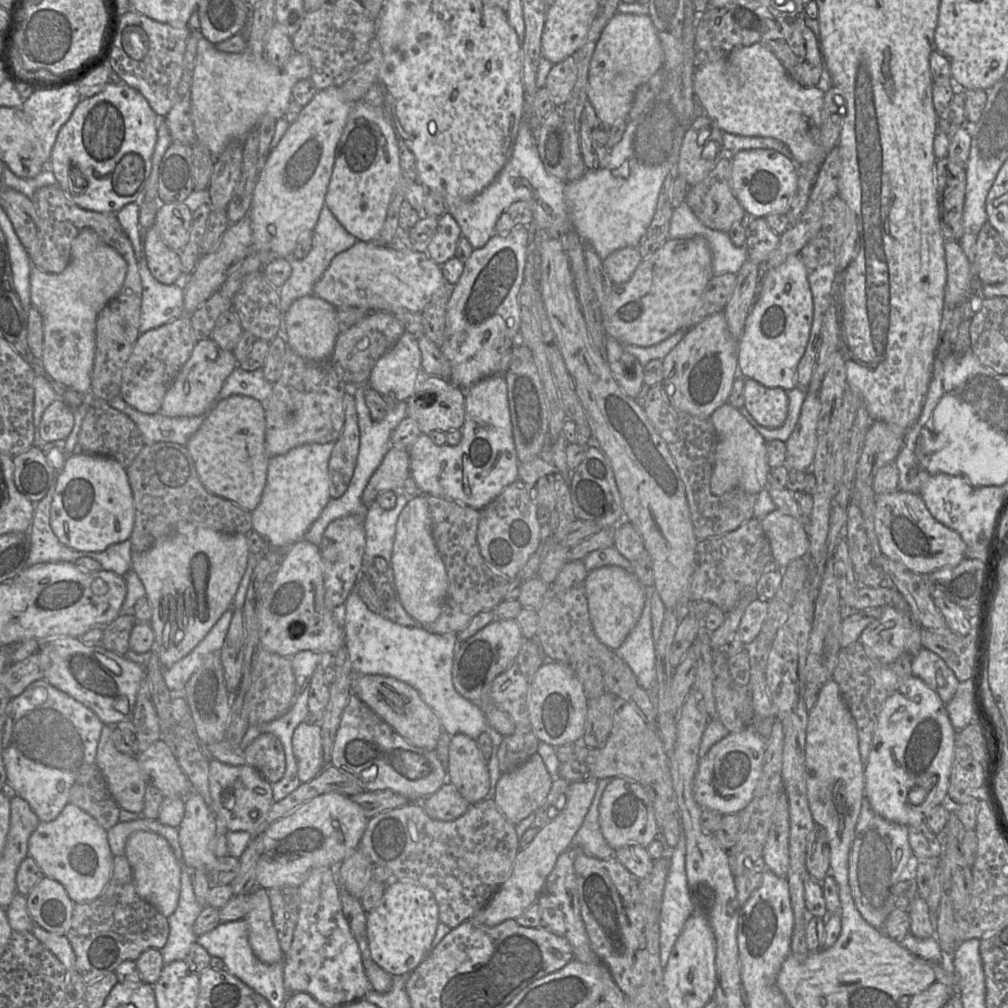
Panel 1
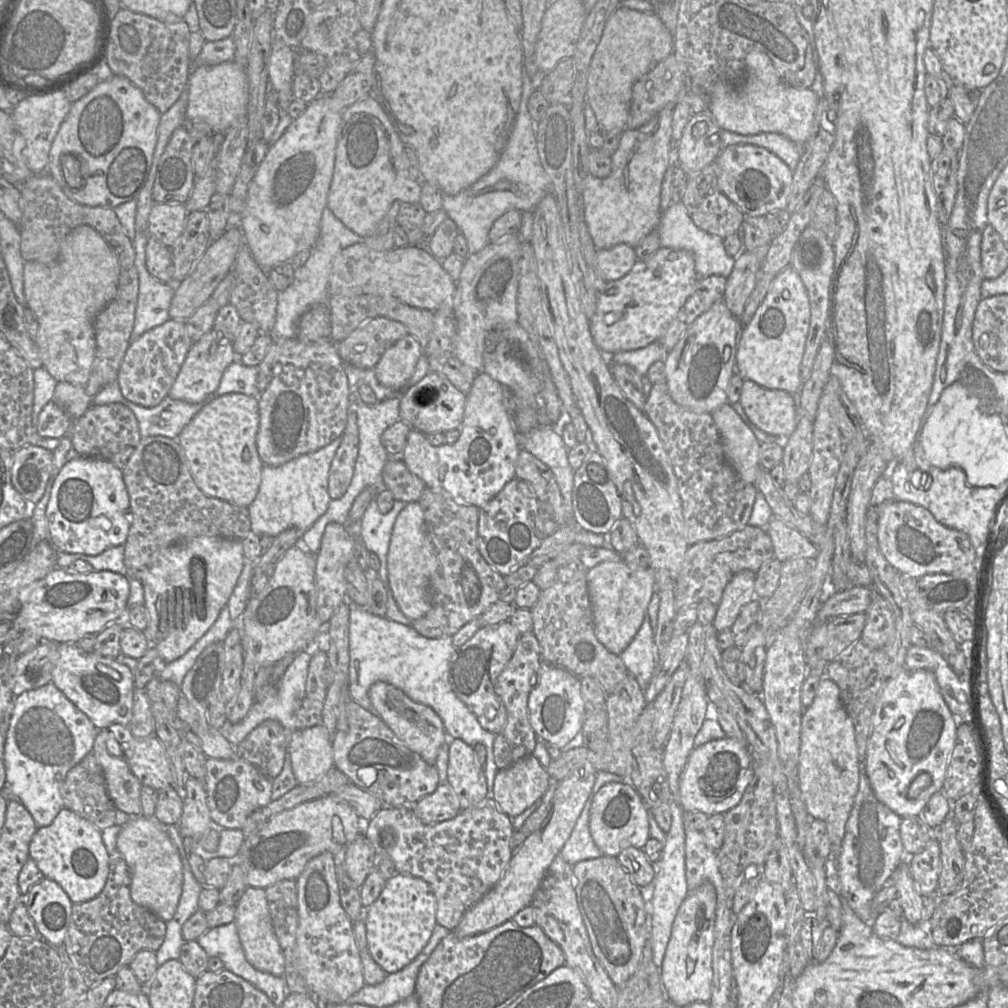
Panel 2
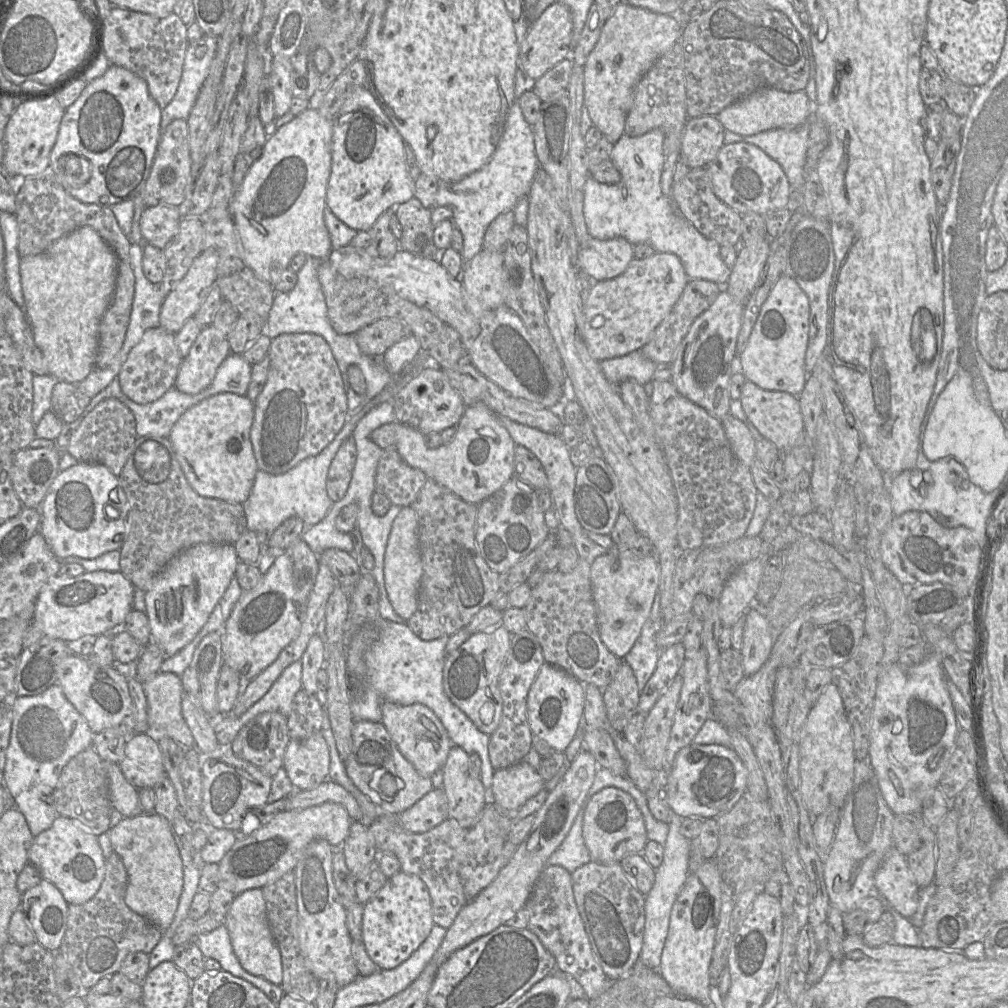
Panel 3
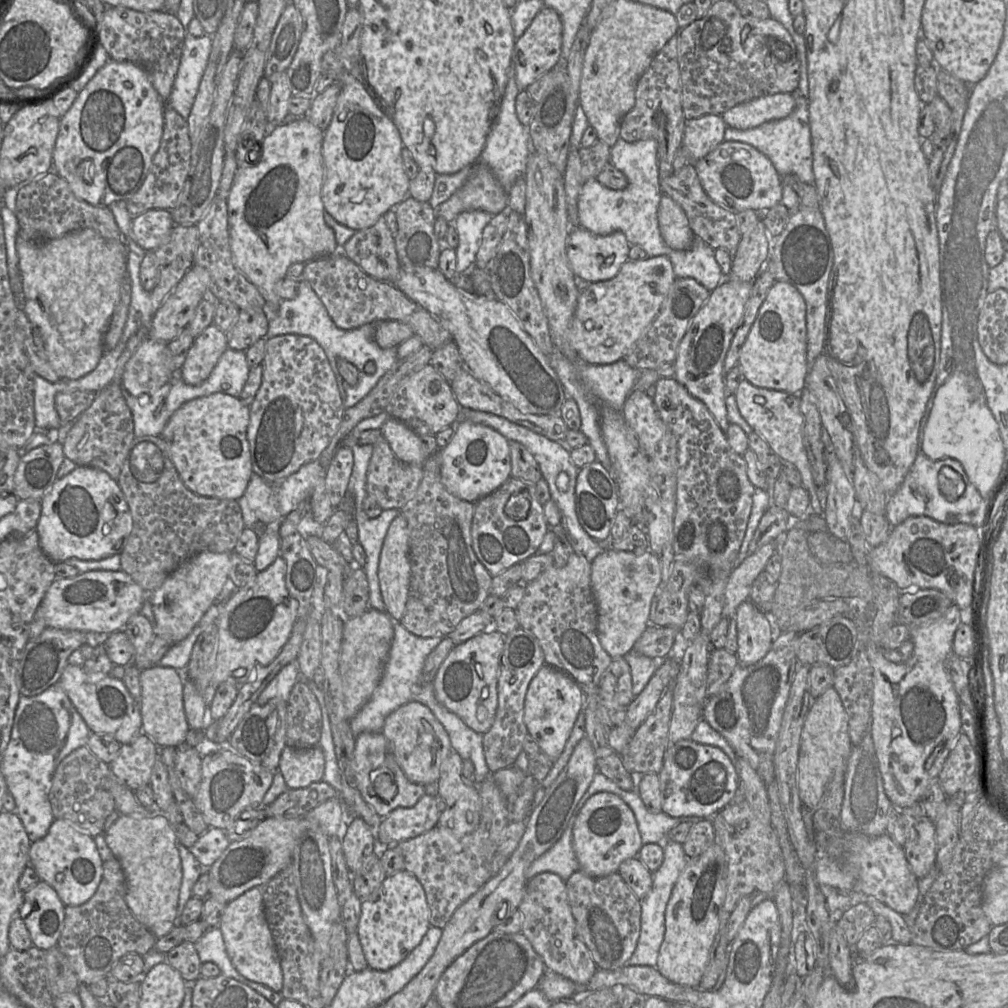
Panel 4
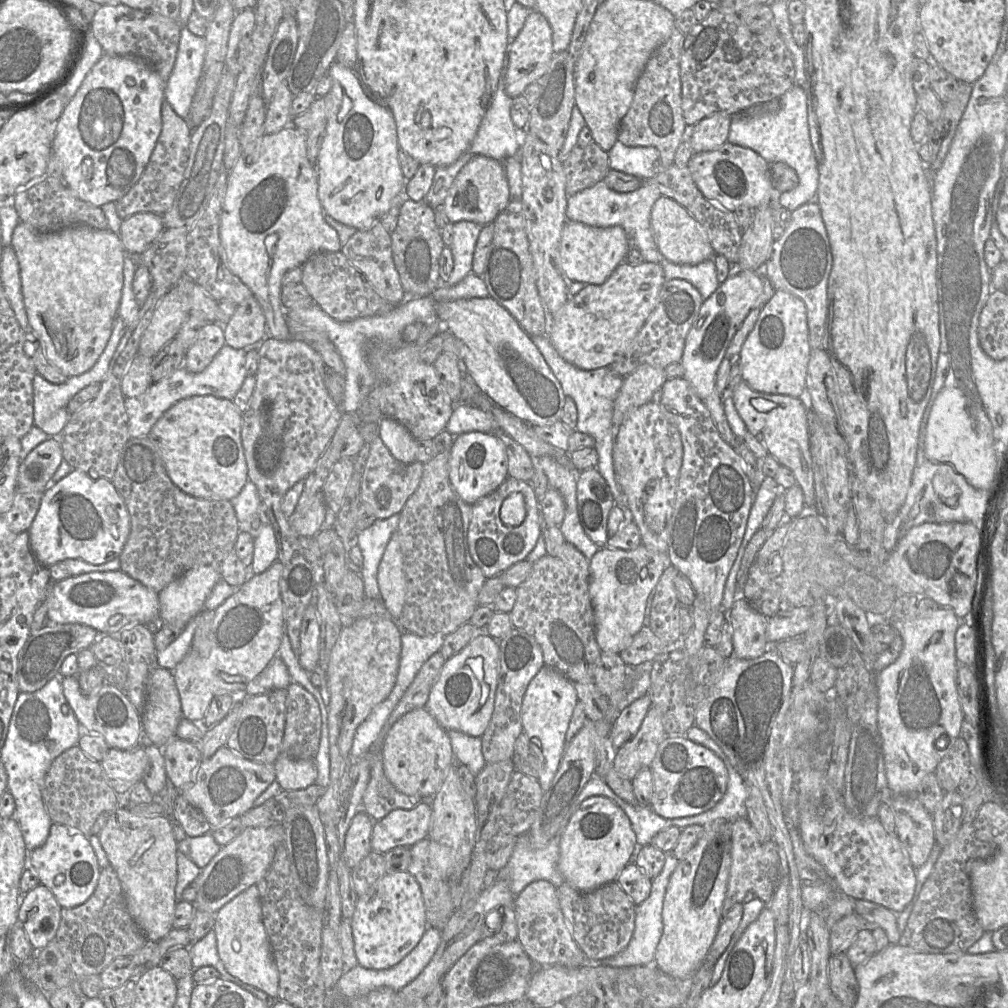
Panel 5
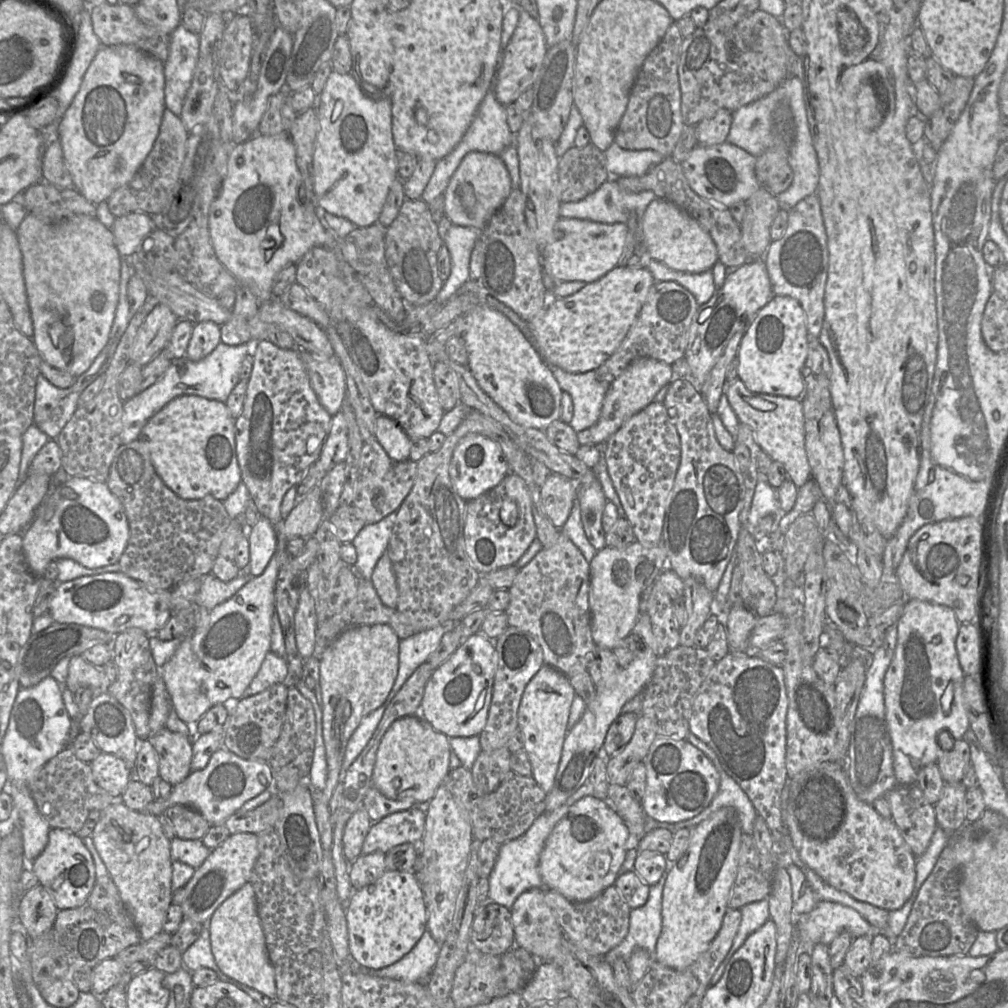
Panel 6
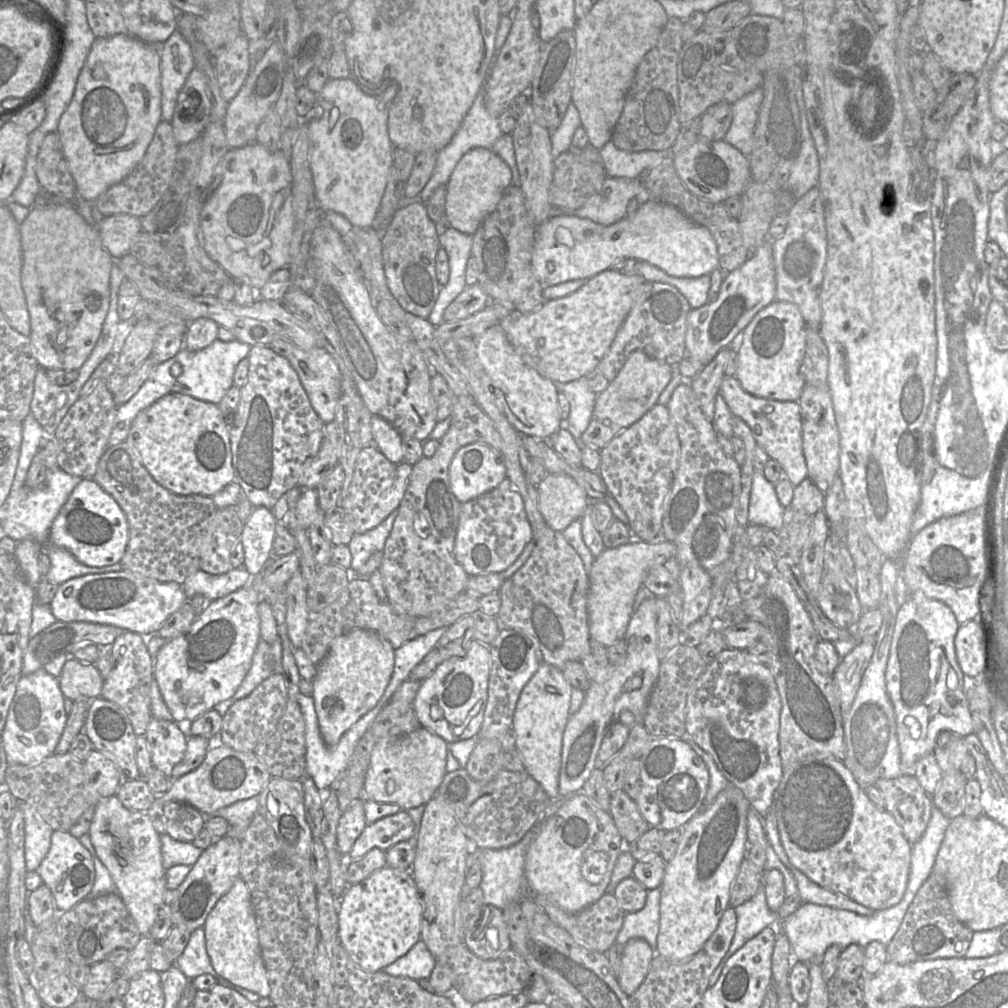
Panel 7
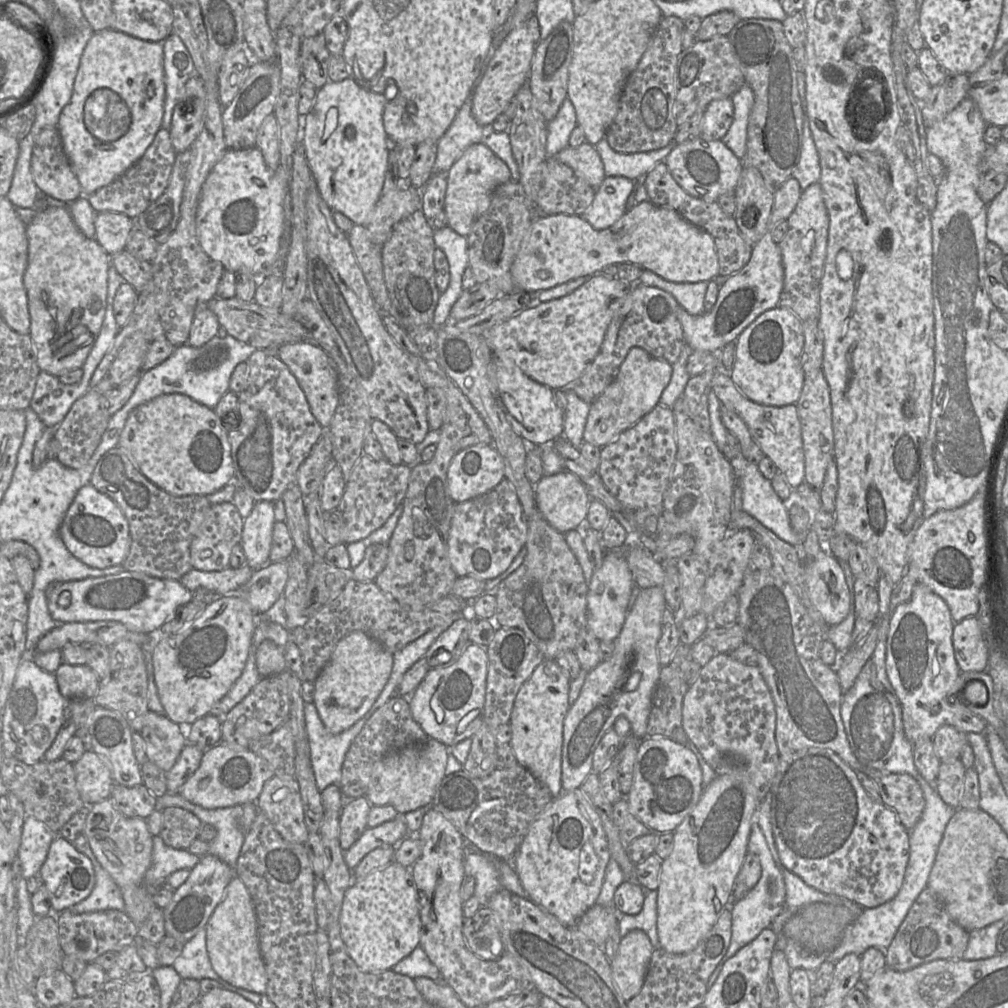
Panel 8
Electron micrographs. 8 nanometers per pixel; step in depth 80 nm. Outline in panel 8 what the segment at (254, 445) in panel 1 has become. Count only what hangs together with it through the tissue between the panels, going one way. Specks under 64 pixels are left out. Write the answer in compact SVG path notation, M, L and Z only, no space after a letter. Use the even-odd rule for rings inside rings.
M163 394L133 409L120 434L118 446L126 450L127 456L147 479L174 496L207 496L234 480L228 432L222 427L214 409L185 394Z

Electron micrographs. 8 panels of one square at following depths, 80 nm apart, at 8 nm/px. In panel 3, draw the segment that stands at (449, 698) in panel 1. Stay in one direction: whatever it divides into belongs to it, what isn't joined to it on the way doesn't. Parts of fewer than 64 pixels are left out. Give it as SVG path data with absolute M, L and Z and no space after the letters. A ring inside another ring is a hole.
M377 618L375 621L366 621L356 625L353 628L353 631L365 623L369 624L375 630L376 635L368 644L368 649L365 653L366 677L361 685L358 682L356 687L354 687L354 690L352 689L351 712L353 716L353 723L357 720L381 722L381 705L384 702L392 702L399 705L419 703L427 706L441 721L453 745L461 747L468 754L477 753L479 755L481 760L480 778L485 787L486 803L494 803L491 785L495 770L489 758L488 745L490 736L481 732L471 719L448 698L443 689L443 669L447 657L445 647L449 636L442 636L428 641L422 640L410 629L407 624L397 623L382 618Z

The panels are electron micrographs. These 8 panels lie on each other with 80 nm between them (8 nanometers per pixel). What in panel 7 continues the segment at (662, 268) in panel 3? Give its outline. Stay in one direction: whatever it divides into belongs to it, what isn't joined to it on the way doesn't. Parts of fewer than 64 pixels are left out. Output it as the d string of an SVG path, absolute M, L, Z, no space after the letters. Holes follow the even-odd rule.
M613 270L603 271L589 279L574 293L544 303L535 311L520 314L514 311L500 324L524 363L554 383L567 383L585 377L605 356L624 320L631 311L639 287L646 282L641 275L626 275Z

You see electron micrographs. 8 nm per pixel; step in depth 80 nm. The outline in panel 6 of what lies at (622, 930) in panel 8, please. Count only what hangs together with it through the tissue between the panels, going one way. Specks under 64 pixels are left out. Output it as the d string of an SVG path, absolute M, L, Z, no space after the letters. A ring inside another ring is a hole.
M667 871L658 883L649 887L647 902L630 912L629 930L622 942L605 954L604 960L612 964L617 959L627 961L637 948L654 955L662 929L662 894Z

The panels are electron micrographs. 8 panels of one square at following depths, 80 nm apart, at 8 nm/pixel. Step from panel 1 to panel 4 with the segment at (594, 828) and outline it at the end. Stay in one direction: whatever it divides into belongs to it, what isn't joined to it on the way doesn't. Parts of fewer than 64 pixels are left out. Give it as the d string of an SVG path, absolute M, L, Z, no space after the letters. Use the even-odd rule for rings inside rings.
M581 809L576 815L572 815L561 838L532 862L525 872L527 881L540 873L552 872L566 882L575 871L579 870L580 865L573 848L573 827L580 811Z

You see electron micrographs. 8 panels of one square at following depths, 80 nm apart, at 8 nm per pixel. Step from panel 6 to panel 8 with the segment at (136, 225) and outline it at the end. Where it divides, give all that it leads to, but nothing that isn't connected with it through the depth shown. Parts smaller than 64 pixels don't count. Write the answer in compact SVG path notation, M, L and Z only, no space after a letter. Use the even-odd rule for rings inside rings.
M99 212L95 215L95 239L110 256L125 250L135 220L123 213Z

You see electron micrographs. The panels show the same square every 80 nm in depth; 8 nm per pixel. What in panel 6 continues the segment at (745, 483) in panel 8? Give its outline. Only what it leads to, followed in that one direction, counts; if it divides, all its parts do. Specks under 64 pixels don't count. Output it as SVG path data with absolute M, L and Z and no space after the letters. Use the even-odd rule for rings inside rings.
M759 473L759 479L748 516L748 532L752 534L762 518L768 515L780 515L781 517L781 513L784 512L780 508L777 490L766 481L766 476Z

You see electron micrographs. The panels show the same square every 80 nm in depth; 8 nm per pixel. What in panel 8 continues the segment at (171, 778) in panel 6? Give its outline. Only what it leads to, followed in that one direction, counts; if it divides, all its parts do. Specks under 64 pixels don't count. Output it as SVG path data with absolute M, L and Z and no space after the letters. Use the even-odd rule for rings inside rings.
M148 711L143 720L140 735L145 742L145 752L149 761L164 772L169 771L187 744L179 725L164 714Z

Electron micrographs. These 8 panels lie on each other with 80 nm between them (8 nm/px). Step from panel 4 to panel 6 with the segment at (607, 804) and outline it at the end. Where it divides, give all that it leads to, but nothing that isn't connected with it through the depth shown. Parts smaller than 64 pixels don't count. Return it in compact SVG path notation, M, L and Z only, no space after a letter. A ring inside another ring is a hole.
M594 796L583 797L570 807L545 842L539 862L539 873L545 888L555 890L574 902L591 900L615 884L625 860L629 837L629 830L622 818L604 800Z

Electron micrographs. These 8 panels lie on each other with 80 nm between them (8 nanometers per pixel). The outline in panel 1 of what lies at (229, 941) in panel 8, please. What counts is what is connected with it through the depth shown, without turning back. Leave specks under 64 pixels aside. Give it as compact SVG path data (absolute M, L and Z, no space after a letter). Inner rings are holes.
M258 887L252 894L252 909L244 918L248 924L248 939L254 955L265 964L284 960L277 931L273 924L267 889Z

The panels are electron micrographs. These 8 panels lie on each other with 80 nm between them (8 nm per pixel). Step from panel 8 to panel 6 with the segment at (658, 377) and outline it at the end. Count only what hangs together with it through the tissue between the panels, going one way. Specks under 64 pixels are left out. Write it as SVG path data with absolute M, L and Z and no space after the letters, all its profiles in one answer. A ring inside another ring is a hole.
M641 357L635 359L623 371L623 373L610 384L610 387L605 395L601 408L601 413L597 422L590 428L577 433L577 439L579 444L593 445L596 447L597 445L606 444L606 441L612 435L614 435L633 415L637 414L650 403L652 403L658 391L665 385L669 385L669 383L674 380L674 378L680 377L673 377L672 366L669 364L648 357Z

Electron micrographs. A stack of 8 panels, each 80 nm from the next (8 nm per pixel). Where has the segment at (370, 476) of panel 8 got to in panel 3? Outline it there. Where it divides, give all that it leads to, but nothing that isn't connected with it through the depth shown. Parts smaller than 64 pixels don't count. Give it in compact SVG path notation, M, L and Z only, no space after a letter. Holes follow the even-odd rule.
M385 449L377 466L376 491L386 495L394 505L410 506L427 478L423 471L409 466L396 449Z

